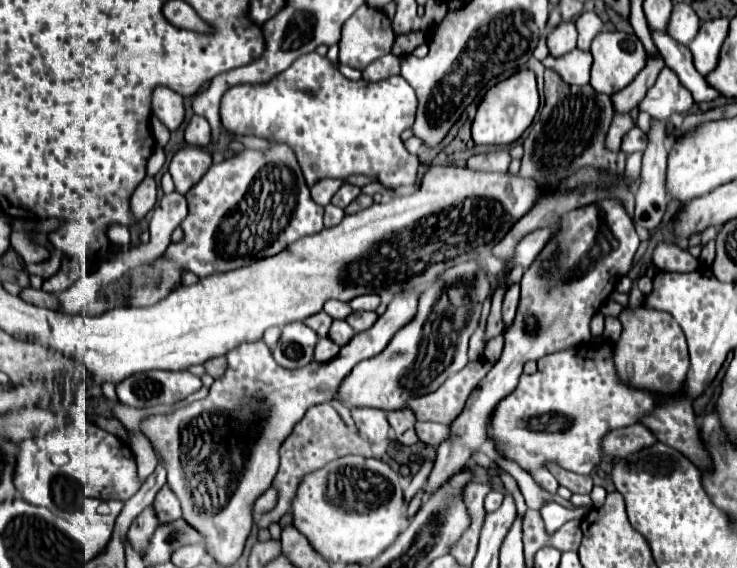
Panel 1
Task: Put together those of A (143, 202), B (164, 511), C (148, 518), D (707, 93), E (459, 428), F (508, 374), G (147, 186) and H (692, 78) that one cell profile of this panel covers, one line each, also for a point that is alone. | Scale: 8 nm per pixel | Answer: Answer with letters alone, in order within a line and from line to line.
A G
B
C
D H
E F

